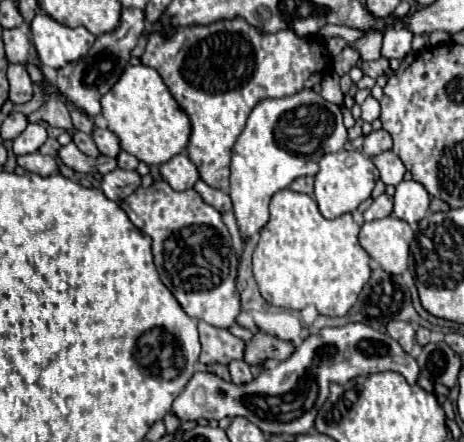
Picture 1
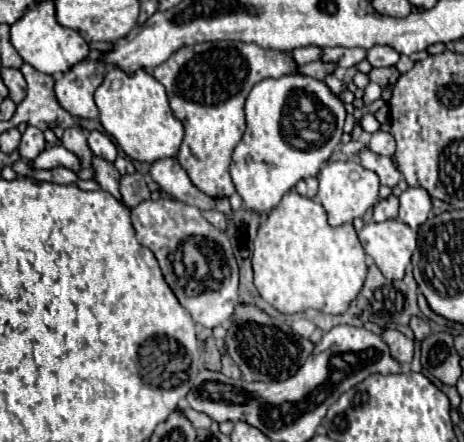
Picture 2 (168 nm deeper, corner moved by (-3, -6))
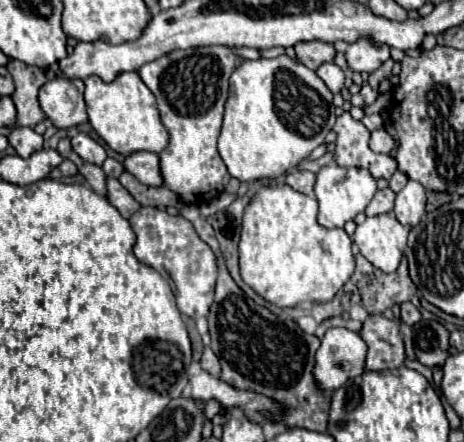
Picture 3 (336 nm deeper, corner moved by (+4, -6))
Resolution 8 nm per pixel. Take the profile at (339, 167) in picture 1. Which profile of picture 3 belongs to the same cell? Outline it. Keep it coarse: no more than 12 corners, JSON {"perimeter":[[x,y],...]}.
{"perimeter":[[327,164],[315,196],[319,224],[343,228],[377,184],[363,168]]}

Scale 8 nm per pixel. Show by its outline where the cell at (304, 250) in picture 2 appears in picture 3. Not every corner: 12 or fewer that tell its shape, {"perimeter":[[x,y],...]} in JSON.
{"perimeter":[[263,186],[243,216],[241,278],[267,302],[329,302],[355,270],[317,200]]}

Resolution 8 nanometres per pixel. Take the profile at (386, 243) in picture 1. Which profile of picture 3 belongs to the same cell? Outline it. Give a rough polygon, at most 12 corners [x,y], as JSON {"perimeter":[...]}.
{"perimeter":[[393,214],[357,226],[353,242],[391,274],[409,230]]}

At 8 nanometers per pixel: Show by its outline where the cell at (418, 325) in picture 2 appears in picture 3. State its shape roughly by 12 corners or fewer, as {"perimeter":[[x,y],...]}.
{"perimeter":[[411,302],[401,304],[401,320],[413,326],[421,320]]}

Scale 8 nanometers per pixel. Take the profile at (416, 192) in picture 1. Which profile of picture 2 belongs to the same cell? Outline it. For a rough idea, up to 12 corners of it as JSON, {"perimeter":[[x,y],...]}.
{"perimeter":[[424,188],[400,196],[398,218],[412,230],[428,220],[430,196]]}

